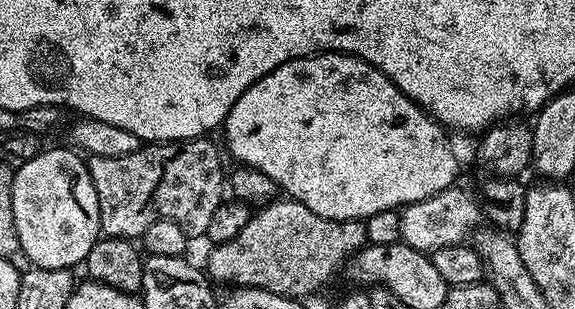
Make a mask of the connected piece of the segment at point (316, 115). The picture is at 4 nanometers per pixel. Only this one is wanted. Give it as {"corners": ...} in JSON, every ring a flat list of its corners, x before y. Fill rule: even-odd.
{"corners":[[343,52,300,56,270,70,234,102,222,125,223,132,234,161,268,175,277,189,285,188,291,199,331,220,364,222,379,212,400,210,436,196,457,183,456,171,460,168,448,141,449,133,439,120,398,90,396,83,373,64]]}

